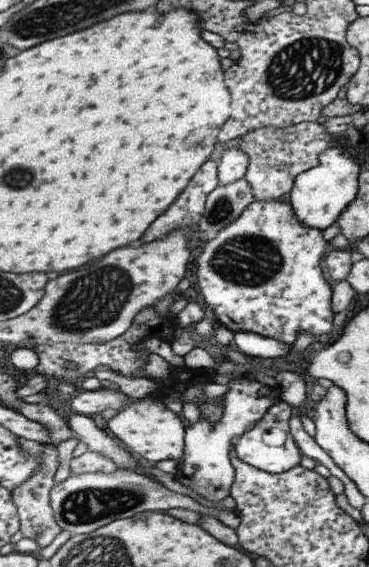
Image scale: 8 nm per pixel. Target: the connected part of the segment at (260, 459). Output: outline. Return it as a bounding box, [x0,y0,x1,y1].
[232,400,300,473]

